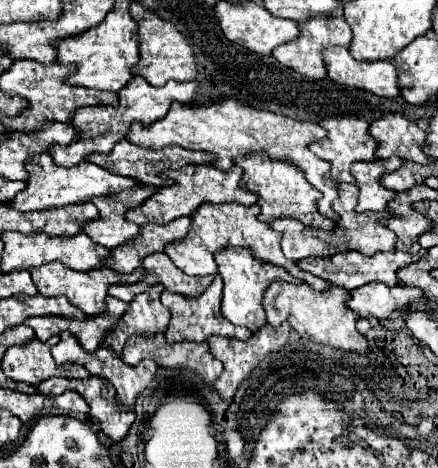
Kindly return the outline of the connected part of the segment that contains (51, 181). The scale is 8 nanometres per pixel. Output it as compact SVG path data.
M43 152L41 156L33 156L33 160L29 160L29 180L25 184L27 184L25 190L21 190L9 202L11 208L17 208L21 212L47 210L47 208L59 208L59 206L69 206L69 204L83 204L85 200L89 200L93 196L111 196L121 190L139 186L133 178L117 176L87 160L83 160L77 166L71 166L71 168L61 168L49 158L47 152Z

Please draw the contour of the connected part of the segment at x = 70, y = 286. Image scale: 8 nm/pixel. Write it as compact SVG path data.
M49 262L45 266L39 268L31 268L29 270L33 276L33 284L37 284L39 294L43 296L67 296L71 304L75 304L77 308L81 308L87 316L97 316L105 310L105 296L107 296L107 288L111 284L133 284L139 282L145 276L145 270L137 268L131 274L119 274L111 268L93 268L89 272L77 272L71 268L65 268L61 262Z

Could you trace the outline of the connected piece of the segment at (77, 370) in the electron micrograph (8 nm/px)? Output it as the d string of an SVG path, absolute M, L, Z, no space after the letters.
M51 336L47 342L29 340L25 346L9 346L3 360L1 370L15 382L27 382L39 386L39 382L51 376L67 376L67 378L83 379L89 376L85 367L67 363L59 366L51 356L51 346L59 342L59 336Z

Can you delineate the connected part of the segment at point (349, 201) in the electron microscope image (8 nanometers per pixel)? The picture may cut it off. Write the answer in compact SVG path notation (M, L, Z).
M337 184L339 198L333 202L333 210L339 220L331 230L337 238L337 250L357 250L373 256L375 252L393 252L397 236L381 226L377 218L369 218L367 212L357 214L357 186L355 184Z

